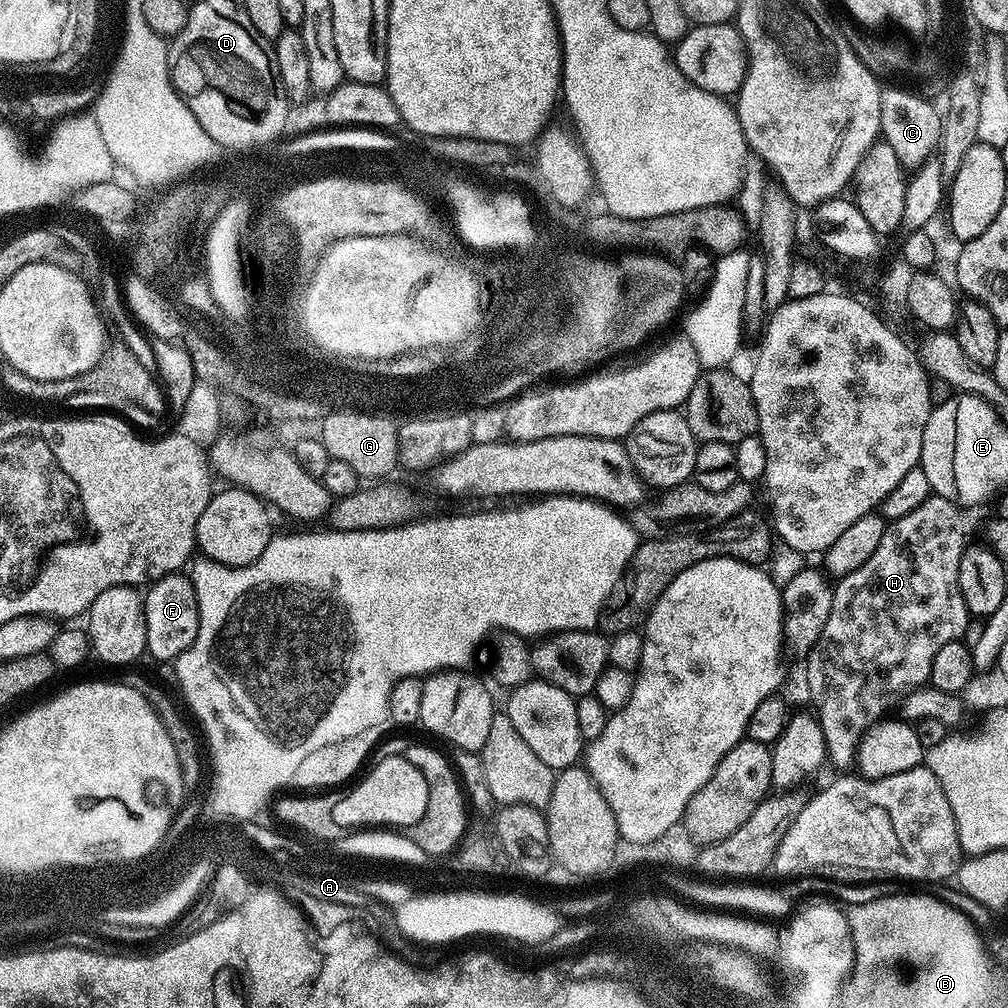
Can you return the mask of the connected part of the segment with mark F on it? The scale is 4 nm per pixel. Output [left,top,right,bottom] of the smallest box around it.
[143,571,200,661]

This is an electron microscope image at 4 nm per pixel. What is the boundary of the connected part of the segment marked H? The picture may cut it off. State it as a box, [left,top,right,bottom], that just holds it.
[804,494,970,770]

